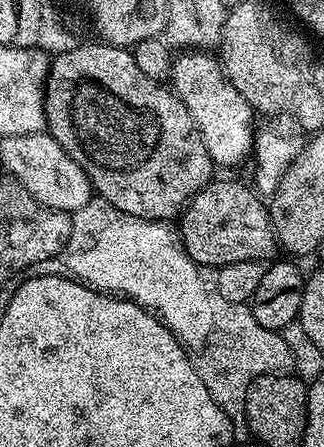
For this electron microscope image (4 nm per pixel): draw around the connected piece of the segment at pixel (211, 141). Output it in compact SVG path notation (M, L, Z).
M181 52L174 57L171 89L178 100L191 112L191 120L201 134L203 144L218 167L235 166L252 153L255 141L255 111L239 96L225 75L225 67L212 53Z

